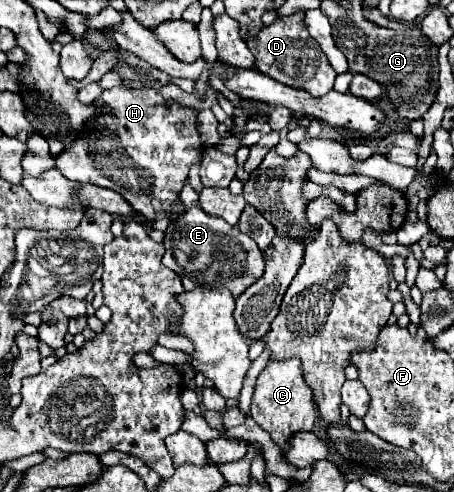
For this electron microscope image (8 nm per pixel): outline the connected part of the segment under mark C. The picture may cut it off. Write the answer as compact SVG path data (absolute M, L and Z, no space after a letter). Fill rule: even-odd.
M290 358L290 360L276 360L276 362L268 362L268 366L260 372L258 380L256 380L256 388L254 388L254 396L252 396L252 406L250 406L250 416L254 418L254 422L266 430L274 444L284 452L290 446L290 438L296 432L304 432L304 430L312 430L314 422L316 422L316 406L314 406L314 398L312 392L308 388L308 384L302 378L302 368L300 368L300 360L298 358Z

